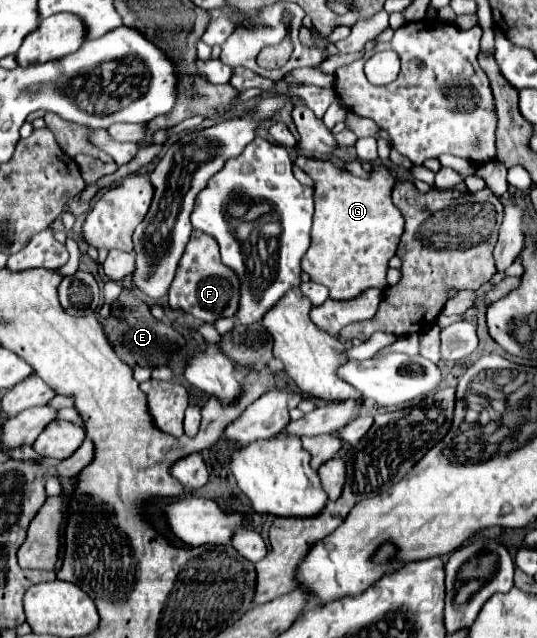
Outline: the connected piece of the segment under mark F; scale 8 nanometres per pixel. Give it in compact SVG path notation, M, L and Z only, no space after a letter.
M192 231L192 237L180 259L180 267L176 271L176 279L172 281L168 297L170 307L182 309L200 321L214 323L220 317L236 315L240 299L240 283L236 279L236 273L226 265L222 265L216 239L212 239L202 231Z

